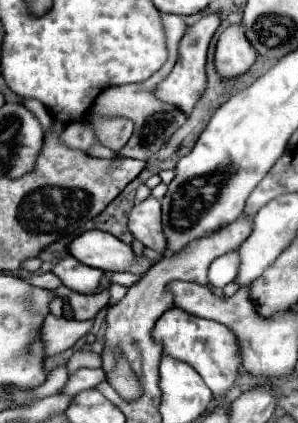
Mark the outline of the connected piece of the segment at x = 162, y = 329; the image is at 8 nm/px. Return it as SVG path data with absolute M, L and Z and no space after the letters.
M170 308L154 324L152 336L154 336L154 340L158 340L162 344L164 356L190 364L202 376L202 380L208 384L214 398L224 398L226 392L234 386L234 382L238 378L240 354L238 354L236 338L226 326L222 326L214 320L192 316L178 308Z

